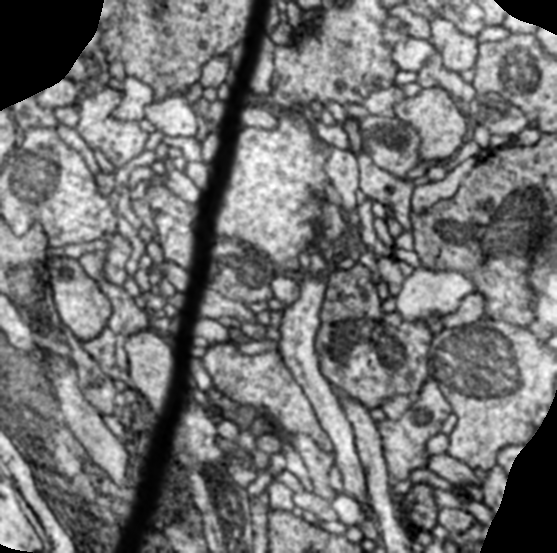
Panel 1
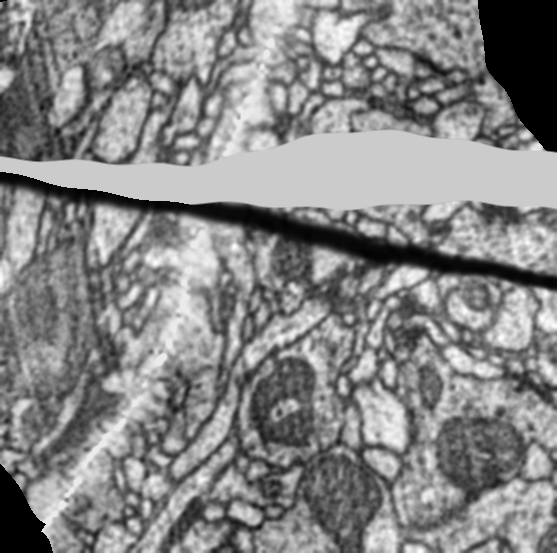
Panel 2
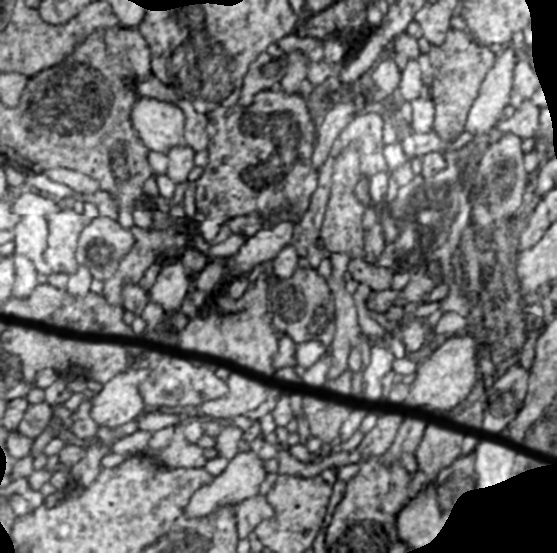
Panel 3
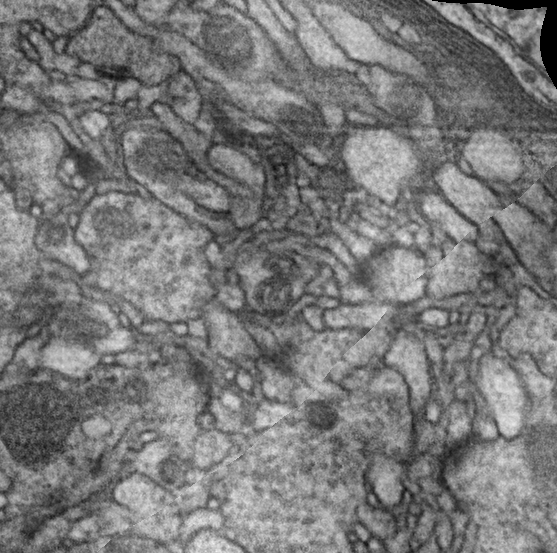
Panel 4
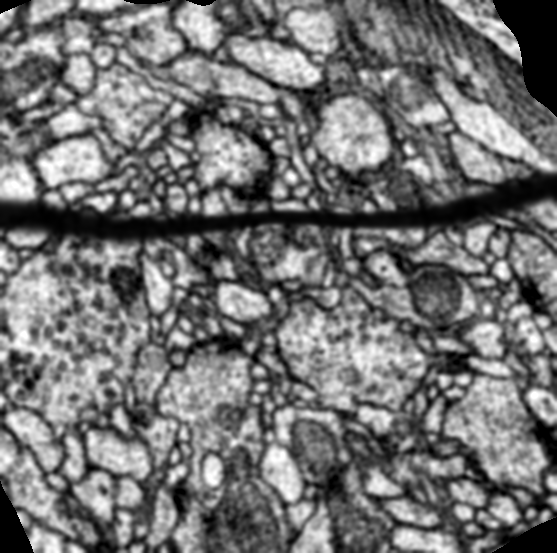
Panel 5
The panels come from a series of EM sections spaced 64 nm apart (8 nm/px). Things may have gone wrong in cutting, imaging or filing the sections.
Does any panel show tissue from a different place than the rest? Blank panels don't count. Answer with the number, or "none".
none

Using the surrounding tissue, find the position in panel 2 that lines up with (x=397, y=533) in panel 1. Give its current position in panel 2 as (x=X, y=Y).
(x=160, y=539)

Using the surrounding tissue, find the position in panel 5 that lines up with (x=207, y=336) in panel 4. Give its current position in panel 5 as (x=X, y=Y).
(x=254, y=329)

